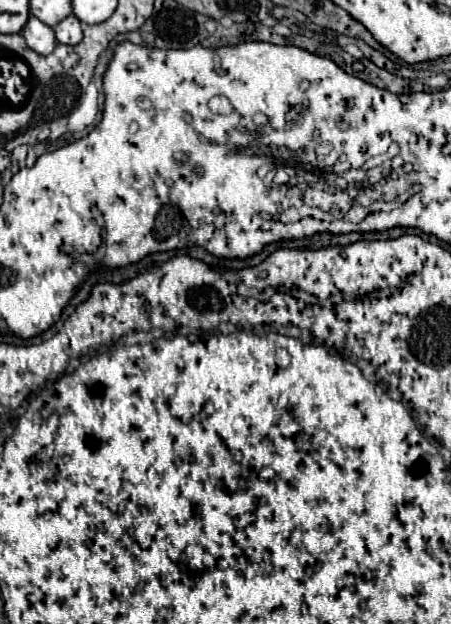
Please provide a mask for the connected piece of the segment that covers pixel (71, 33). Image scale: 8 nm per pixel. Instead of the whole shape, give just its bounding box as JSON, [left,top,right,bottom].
[55,16,83,44]

